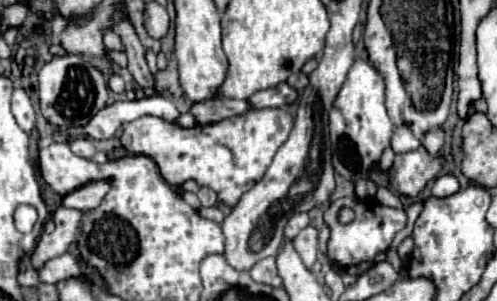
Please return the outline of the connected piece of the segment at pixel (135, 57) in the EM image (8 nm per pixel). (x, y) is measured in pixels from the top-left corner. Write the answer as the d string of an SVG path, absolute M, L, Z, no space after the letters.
M126 17L126 21L118 21L118 29L114 29L116 35L120 35L122 43L124 43L124 51L128 55L128 71L132 73L132 77L136 79L136 83L142 85L154 85L154 75L148 69L146 63L146 49L134 29L134 25L130 23L130 19Z

